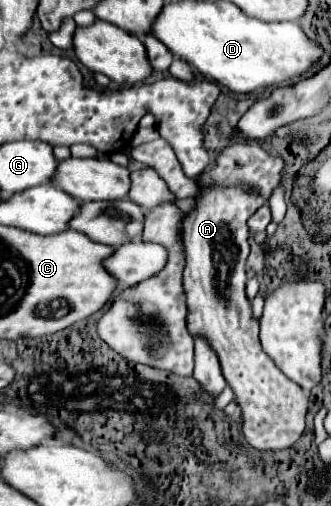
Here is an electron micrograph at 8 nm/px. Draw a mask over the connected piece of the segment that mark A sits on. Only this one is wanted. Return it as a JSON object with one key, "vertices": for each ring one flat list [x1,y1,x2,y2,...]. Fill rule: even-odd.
{"vertices":[[236,140,222,148,214,160,214,166,200,174,198,188,200,194,196,198,194,208,182,220,182,242,186,252,186,268,184,268,184,292,188,302,188,330,190,334,204,334,222,364,222,372,226,382,232,386,236,402,242,406,244,418,244,436,250,446,256,450,284,450,290,448,300,434,304,432,304,416,308,408,308,398,304,390,286,378,282,370,264,354,258,340,258,322,252,318,252,306,246,298,246,258,250,252,248,244,248,226,246,220,268,202,272,190,280,184,282,158,272,156,258,142]]}

